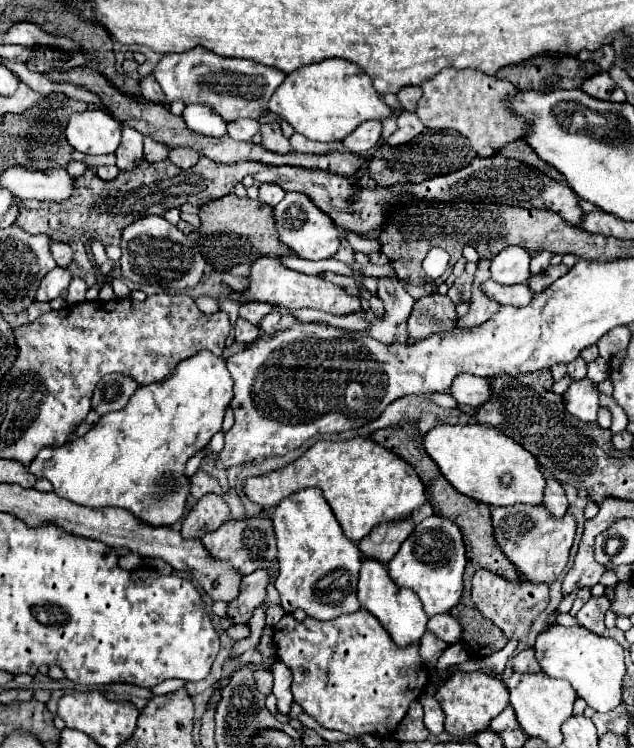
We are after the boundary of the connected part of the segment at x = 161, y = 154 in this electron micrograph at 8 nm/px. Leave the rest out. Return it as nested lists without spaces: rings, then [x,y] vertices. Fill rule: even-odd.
[[[144,138],[143,140],[143,159],[148,162],[162,162],[168,158],[170,148],[166,144],[154,142],[152,138]]]

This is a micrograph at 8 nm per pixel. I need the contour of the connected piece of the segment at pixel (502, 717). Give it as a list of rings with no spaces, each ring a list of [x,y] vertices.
[[[506,706],[506,708],[504,708],[504,710],[490,722],[490,730],[494,730],[494,732],[516,730],[516,728],[520,728],[520,724],[518,724],[516,714],[514,714],[514,710],[512,710],[510,706]]]

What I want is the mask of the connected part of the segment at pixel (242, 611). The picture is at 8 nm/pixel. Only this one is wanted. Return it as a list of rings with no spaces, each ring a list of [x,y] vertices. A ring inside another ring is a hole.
[[[256,570],[242,578],[240,594],[228,602],[228,614],[226,618],[232,624],[246,624],[252,618],[252,612],[256,606],[260,606],[266,598],[266,584],[268,574],[266,570]]]

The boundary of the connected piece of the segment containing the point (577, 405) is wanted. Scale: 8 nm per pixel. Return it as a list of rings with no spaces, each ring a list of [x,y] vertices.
[[[582,378],[568,388],[568,412],[584,422],[594,422],[600,408],[600,394],[590,378]]]

